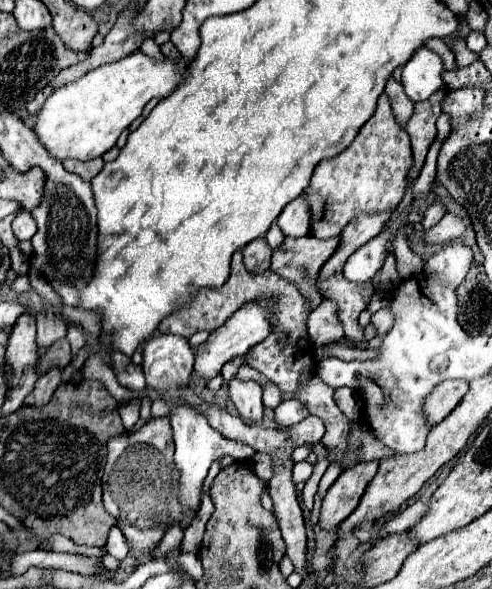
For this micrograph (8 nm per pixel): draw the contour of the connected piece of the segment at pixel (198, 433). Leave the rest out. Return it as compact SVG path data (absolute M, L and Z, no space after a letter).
M180 402L182 406L176 408L172 414L170 414L170 422L172 422L172 430L174 430L174 442L176 442L176 452L174 452L174 464L180 472L180 504L184 506L184 512L188 510L198 510L200 508L200 502L202 502L202 484L204 484L204 478L208 474L208 468L214 460L218 460L220 456L228 454L232 456L236 462L244 462L248 460L254 450L250 450L250 446L246 444L240 444L240 442L234 442L234 440L228 440L224 438L222 434L218 434L208 422L206 418L194 410L194 408L184 408L188 404Z

